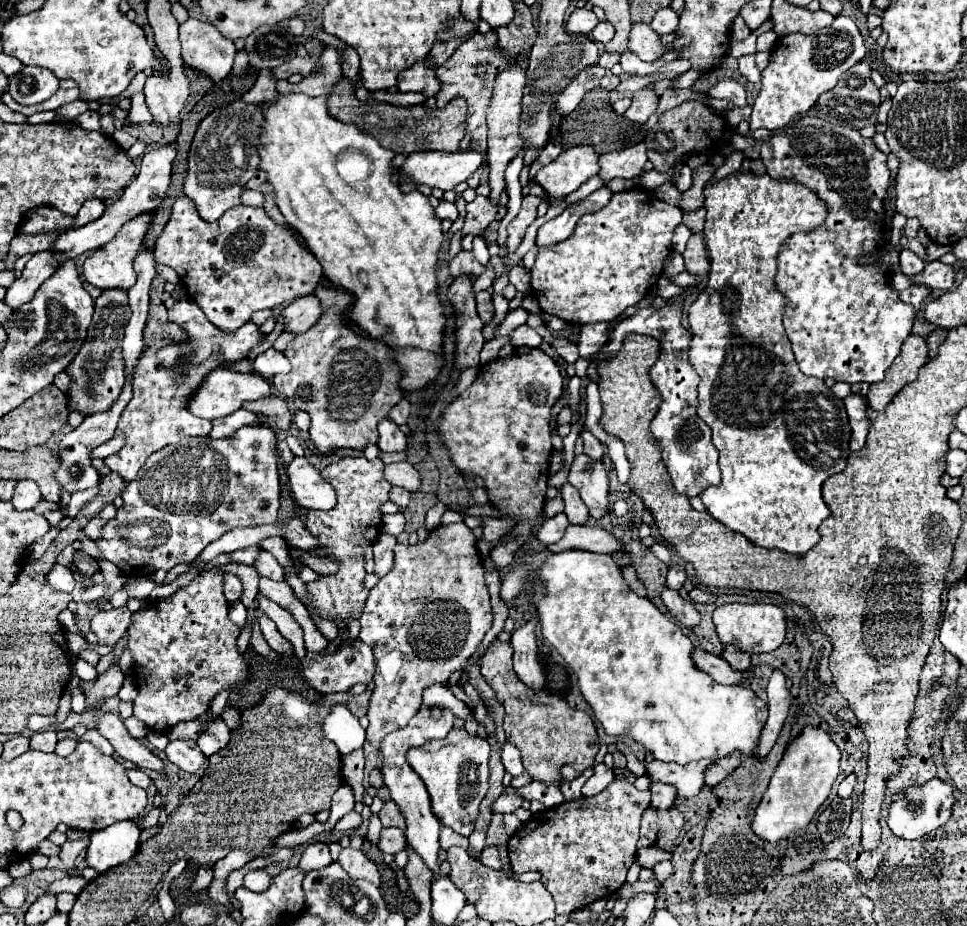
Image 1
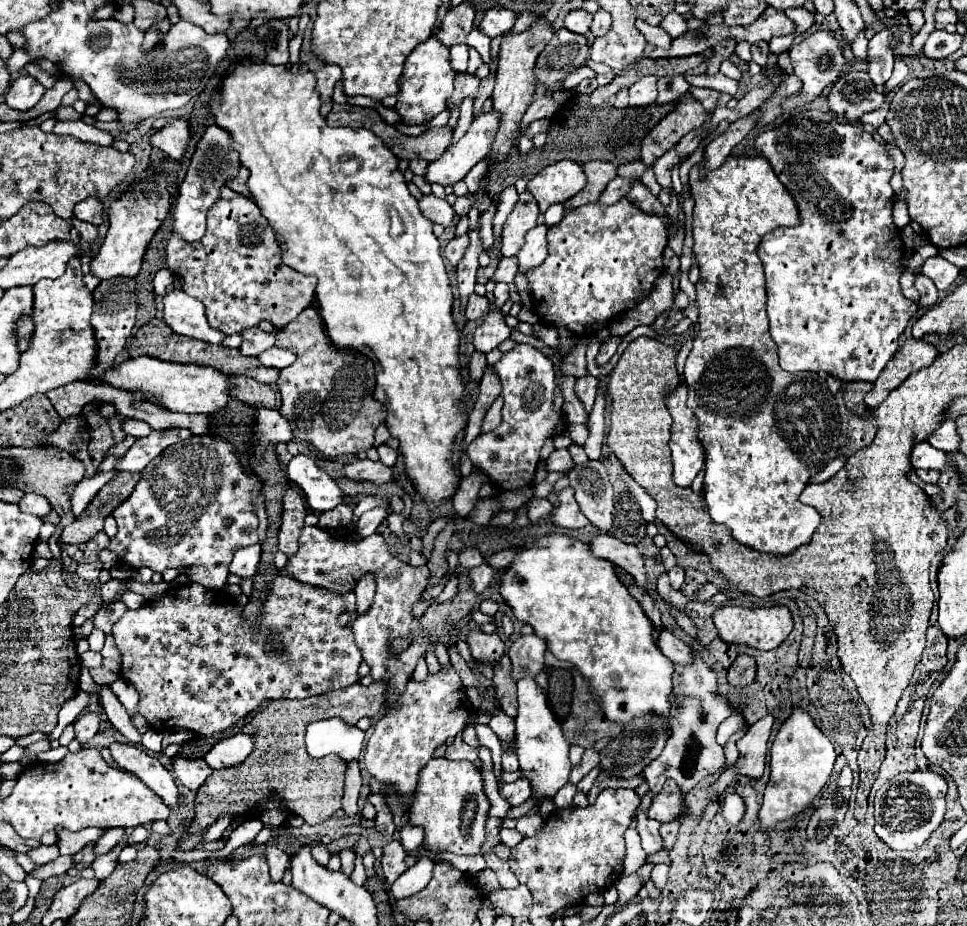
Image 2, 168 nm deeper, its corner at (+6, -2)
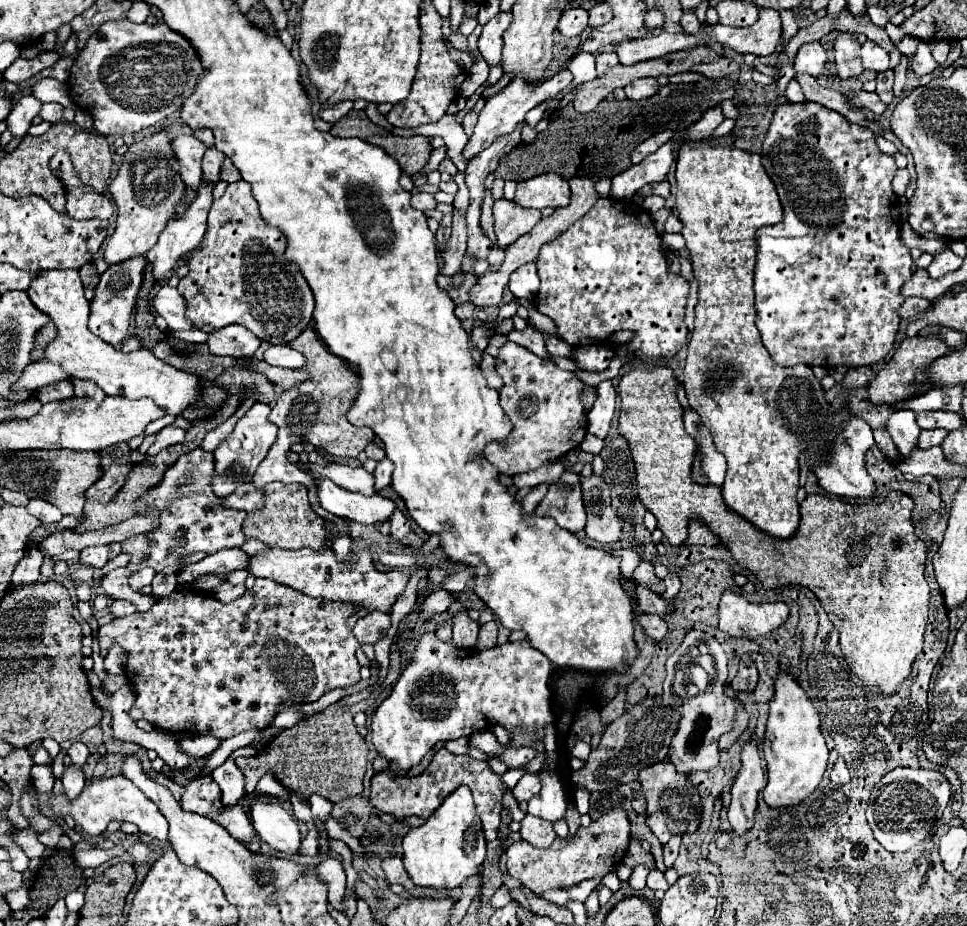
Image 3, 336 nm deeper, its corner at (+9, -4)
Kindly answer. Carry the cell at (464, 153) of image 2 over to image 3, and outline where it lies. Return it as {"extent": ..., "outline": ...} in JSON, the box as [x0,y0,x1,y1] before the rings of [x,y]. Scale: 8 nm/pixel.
{"extent":[463,70,573,160],"outline":[[[561,70],[561,72],[557,72],[553,78],[543,80],[543,82],[537,82],[537,84],[531,84],[531,82],[527,82],[525,78],[517,78],[517,80],[513,78],[505,88],[501,88],[495,96],[491,96],[491,98],[487,100],[485,108],[483,108],[481,114],[479,114],[479,122],[477,122],[477,126],[475,126],[475,132],[473,132],[471,140],[467,142],[467,146],[465,146],[465,150],[463,150],[463,158],[469,160],[471,156],[475,156],[477,152],[481,152],[483,148],[491,146],[499,136],[513,132],[521,122],[525,122],[525,114],[527,114],[531,108],[543,104],[545,100],[549,100],[549,98],[553,98],[555,94],[559,94],[561,90],[565,90],[565,88],[571,84],[571,80],[573,80],[573,74],[571,74],[569,70]]]}

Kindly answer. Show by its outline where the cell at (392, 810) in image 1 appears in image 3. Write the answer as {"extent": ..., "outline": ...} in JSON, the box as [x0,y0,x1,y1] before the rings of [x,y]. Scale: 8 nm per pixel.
{"extent":[369,748,507,842],"outline":[[[441,748],[433,756],[431,764],[425,768],[425,772],[415,776],[415,778],[399,776],[391,770],[381,770],[381,772],[373,774],[373,778],[371,778],[371,796],[369,798],[371,798],[373,808],[379,810],[379,812],[387,812],[387,814],[393,814],[397,818],[405,818],[405,816],[429,818],[431,812],[435,812],[439,808],[443,798],[449,796],[451,790],[455,792],[459,786],[467,786],[473,794],[475,812],[481,818],[485,840],[487,842],[495,840],[497,838],[497,828],[501,824],[501,816],[499,816],[501,798],[507,792],[507,786],[501,780],[501,776],[497,776],[489,768],[487,762],[475,760],[471,756],[455,756],[455,754],[447,752],[445,748]]]}

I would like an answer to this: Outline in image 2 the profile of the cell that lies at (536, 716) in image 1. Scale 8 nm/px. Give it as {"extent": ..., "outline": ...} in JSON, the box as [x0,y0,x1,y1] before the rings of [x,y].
{"extent":[466,630,504,666],"outline":[[[472,630],[468,632],[466,642],[472,656],[488,666],[496,666],[504,654],[504,642],[498,638],[498,634],[484,634],[480,630]]]}

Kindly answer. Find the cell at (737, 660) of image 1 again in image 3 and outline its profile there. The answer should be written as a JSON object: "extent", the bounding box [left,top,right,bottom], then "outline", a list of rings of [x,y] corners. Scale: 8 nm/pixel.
{"extent":[731,654,759,692],"outline":[[[743,654],[739,662],[739,672],[731,682],[731,688],[735,692],[753,692],[757,686],[757,680],[759,680],[759,674],[757,674],[753,658],[749,654]]]}

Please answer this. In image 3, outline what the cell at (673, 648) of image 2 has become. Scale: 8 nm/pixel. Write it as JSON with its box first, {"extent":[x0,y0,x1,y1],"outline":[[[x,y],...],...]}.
{"extent":[633,608,669,640],"outline":[[[633,608],[633,612],[637,614],[637,620],[639,624],[643,626],[645,634],[651,636],[653,640],[663,640],[663,638],[669,638],[669,628],[665,624],[665,620],[657,614],[647,614],[647,612],[641,612],[639,608]]]}

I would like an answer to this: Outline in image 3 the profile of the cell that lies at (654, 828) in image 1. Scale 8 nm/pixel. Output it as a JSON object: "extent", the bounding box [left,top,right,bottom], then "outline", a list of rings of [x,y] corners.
{"extent":[663,836,681,868],"outline":[[[673,836],[665,846],[663,846],[663,854],[665,854],[665,866],[667,868],[671,868],[673,866],[673,862],[675,862],[675,858],[677,858],[677,854],[679,854],[679,844],[681,844],[681,838],[677,838],[677,836]]]}

